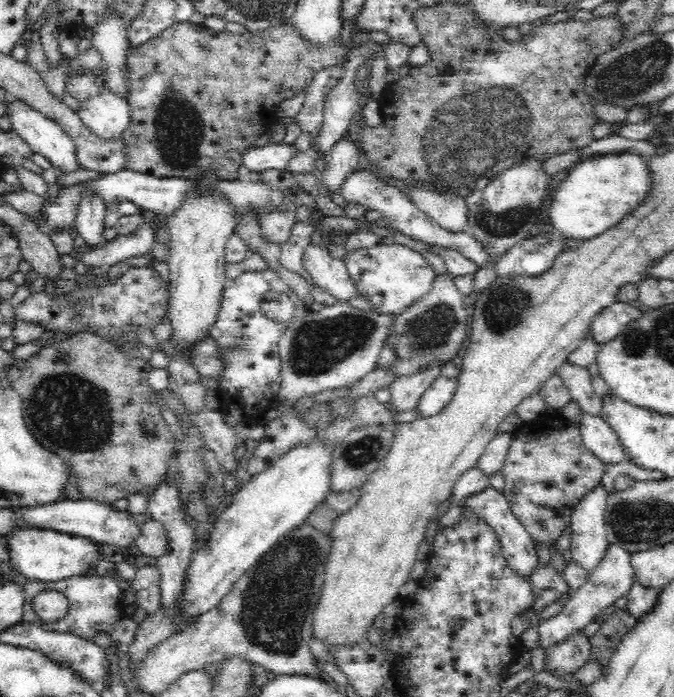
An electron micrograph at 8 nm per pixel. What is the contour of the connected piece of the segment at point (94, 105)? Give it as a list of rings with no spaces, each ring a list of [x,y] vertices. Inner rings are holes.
[[[104,82],[95,93],[80,101],[77,113],[95,134],[118,138],[130,122],[130,103]]]

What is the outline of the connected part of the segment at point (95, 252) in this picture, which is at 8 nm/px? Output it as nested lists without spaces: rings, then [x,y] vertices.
[[[144,211],[138,228],[132,234],[118,235],[101,247],[91,248],[90,252],[84,252],[77,258],[83,261],[86,268],[94,270],[105,264],[111,267],[126,258],[148,253],[154,240],[151,222],[156,215],[153,212]]]

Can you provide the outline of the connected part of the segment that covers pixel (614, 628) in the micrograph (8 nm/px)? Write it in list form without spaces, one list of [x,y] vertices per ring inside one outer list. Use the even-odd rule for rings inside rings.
[[[616,609],[602,622],[598,632],[588,638],[590,654],[587,660],[596,662],[598,666],[606,667],[612,654],[614,654],[614,650],[618,648],[626,634],[634,630],[636,624],[637,620],[630,617],[627,610]]]

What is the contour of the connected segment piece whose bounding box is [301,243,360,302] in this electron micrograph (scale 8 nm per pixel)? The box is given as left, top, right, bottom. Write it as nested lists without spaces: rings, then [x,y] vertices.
[[[308,243],[304,247],[301,263],[317,286],[329,292],[338,302],[345,302],[350,297],[360,297],[357,296],[343,259],[330,256],[330,252],[322,244]]]

